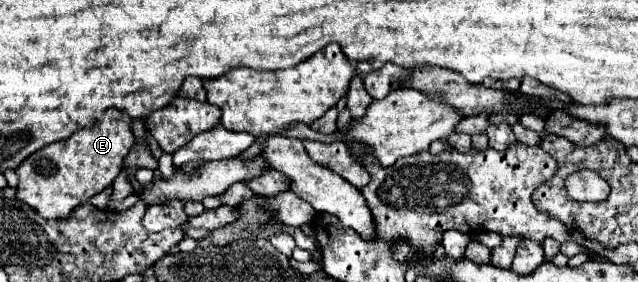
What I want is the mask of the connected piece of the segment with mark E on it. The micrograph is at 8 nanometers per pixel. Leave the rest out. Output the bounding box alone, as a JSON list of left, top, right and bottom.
[16,108,134,218]

